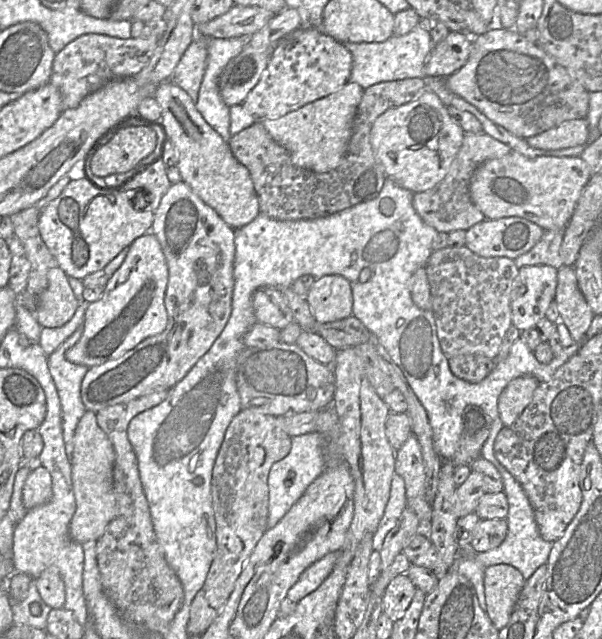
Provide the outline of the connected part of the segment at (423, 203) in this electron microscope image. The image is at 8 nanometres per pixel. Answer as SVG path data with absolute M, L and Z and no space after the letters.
M465 133L462 146L453 160L448 174L432 189L414 193L413 207L421 219L438 232L449 234L454 230L468 230L485 220L484 214L473 203L470 196L470 182L476 169L484 162L501 158L511 152L511 148L487 133Z

